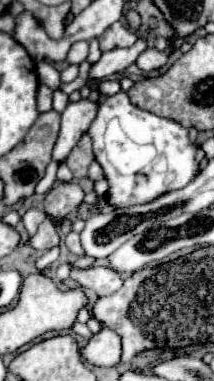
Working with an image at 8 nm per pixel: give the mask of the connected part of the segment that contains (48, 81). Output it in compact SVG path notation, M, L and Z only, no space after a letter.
M39 61L37 63L37 73L39 73L39 81L53 91L57 91L59 85L62 84L59 71L49 61Z

